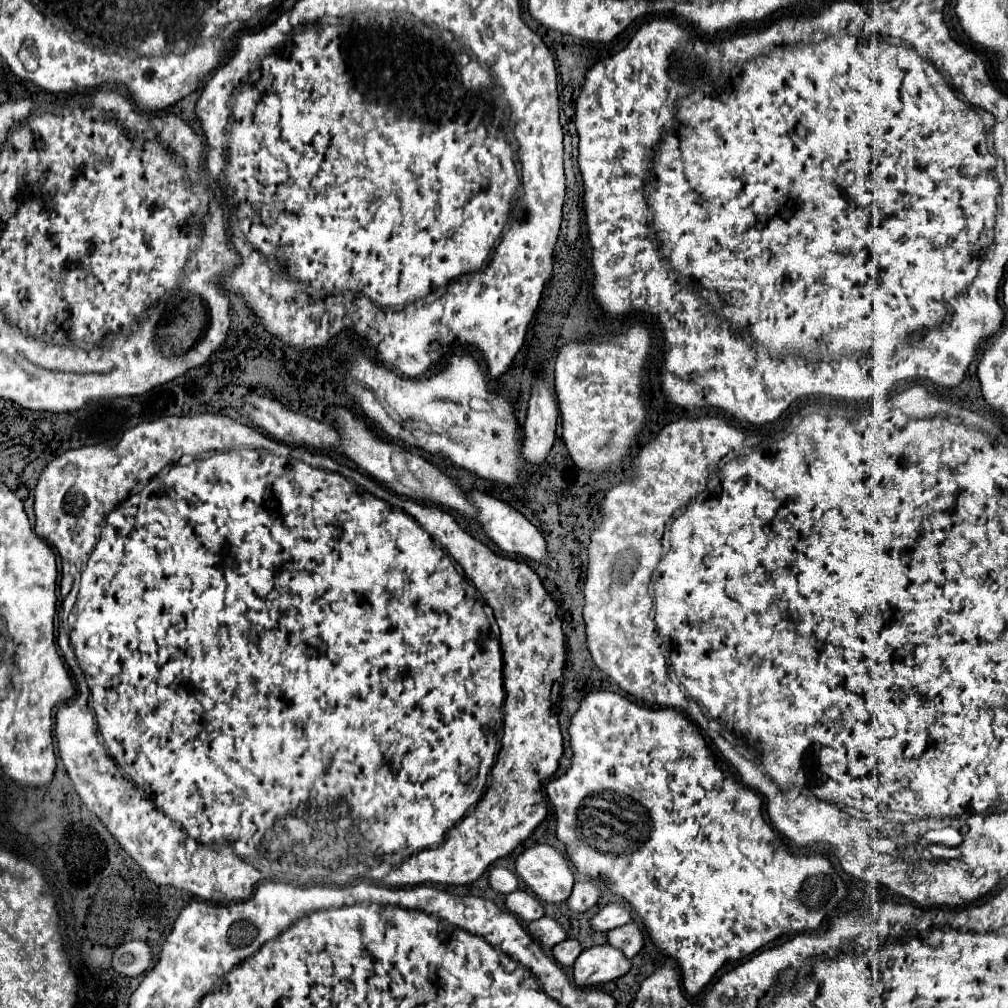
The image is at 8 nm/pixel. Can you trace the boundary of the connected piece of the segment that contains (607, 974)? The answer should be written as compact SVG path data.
M596 945L586 949L574 963L574 981L580 987L594 987L626 975L632 961L612 945Z

